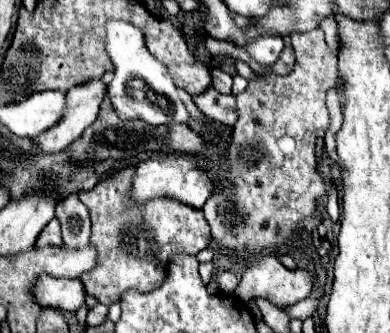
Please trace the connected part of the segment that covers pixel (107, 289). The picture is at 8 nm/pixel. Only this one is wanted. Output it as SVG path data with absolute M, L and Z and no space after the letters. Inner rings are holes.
M124 166L100 180L92 190L78 192L80 202L90 210L90 246L98 252L96 266L84 272L80 280L86 292L106 306L118 302L128 288L136 288L138 292L156 290L164 282L168 262L178 250L198 254L210 244L210 228L202 210L164 196L152 198L146 204L130 202L128 192L132 190L134 172L136 166Z

